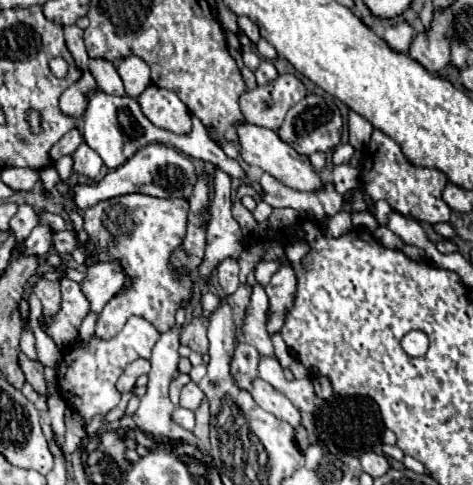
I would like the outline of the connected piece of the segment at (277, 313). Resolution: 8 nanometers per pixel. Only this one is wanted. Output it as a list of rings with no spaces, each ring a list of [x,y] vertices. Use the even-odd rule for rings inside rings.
[[[292,263],[280,265],[280,269],[272,275],[270,283],[266,285],[266,293],[268,293],[270,309],[272,309],[272,317],[268,321],[268,333],[274,333],[274,331],[282,329],[282,325],[284,325],[284,313],[294,303],[296,271],[294,271]]]

